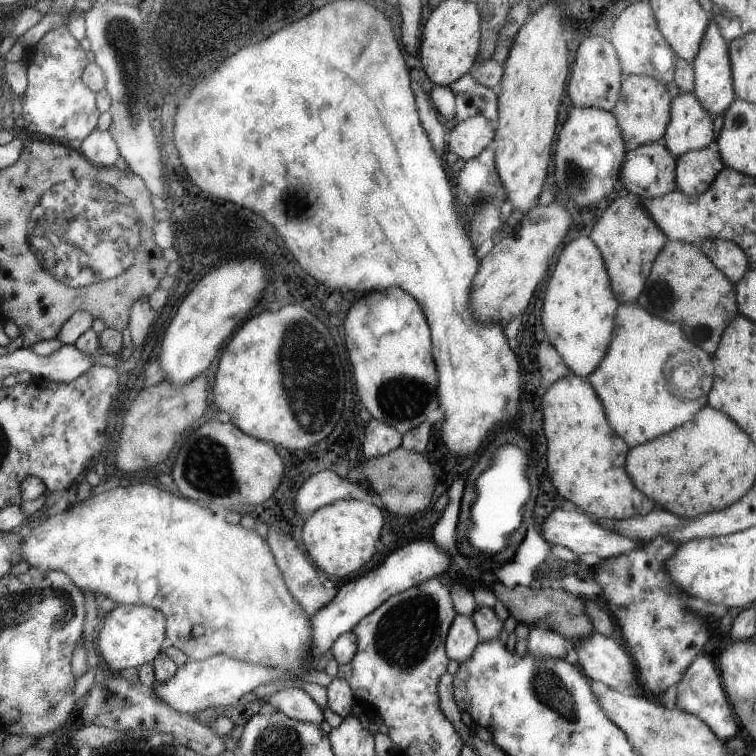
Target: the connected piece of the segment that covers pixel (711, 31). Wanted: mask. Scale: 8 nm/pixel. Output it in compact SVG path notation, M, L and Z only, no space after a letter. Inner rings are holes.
M711 20L703 37L701 48L693 62L695 86L692 94L704 106L706 113L714 119L729 111L737 99L737 92L734 89L734 84L732 84L733 68L730 68L730 62L730 58L728 58L728 42L722 37L721 29Z

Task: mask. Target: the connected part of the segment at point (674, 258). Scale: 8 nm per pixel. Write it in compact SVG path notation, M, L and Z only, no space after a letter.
M669 241L657 257L645 291L637 299L642 308L650 308L653 316L680 323L688 338L713 356L721 345L725 329L740 314L736 286L701 252L696 245Z

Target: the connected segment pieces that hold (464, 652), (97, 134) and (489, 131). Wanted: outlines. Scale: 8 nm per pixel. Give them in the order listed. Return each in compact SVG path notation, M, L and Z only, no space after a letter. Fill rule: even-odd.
M459 615L454 620L446 640L445 652L448 654L449 660L464 665L473 656L474 650L479 644L480 638L473 619Z
M97 128L80 144L80 152L92 165L112 166L118 158L118 148L108 131Z
M475 115L460 121L451 131L448 147L458 158L468 161L485 151L488 142L492 142L494 138L492 122L488 122L484 116Z

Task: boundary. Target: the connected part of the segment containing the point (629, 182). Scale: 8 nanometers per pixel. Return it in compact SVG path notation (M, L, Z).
M662 142L628 150L620 173L620 188L642 200L657 198L677 189L676 157Z

